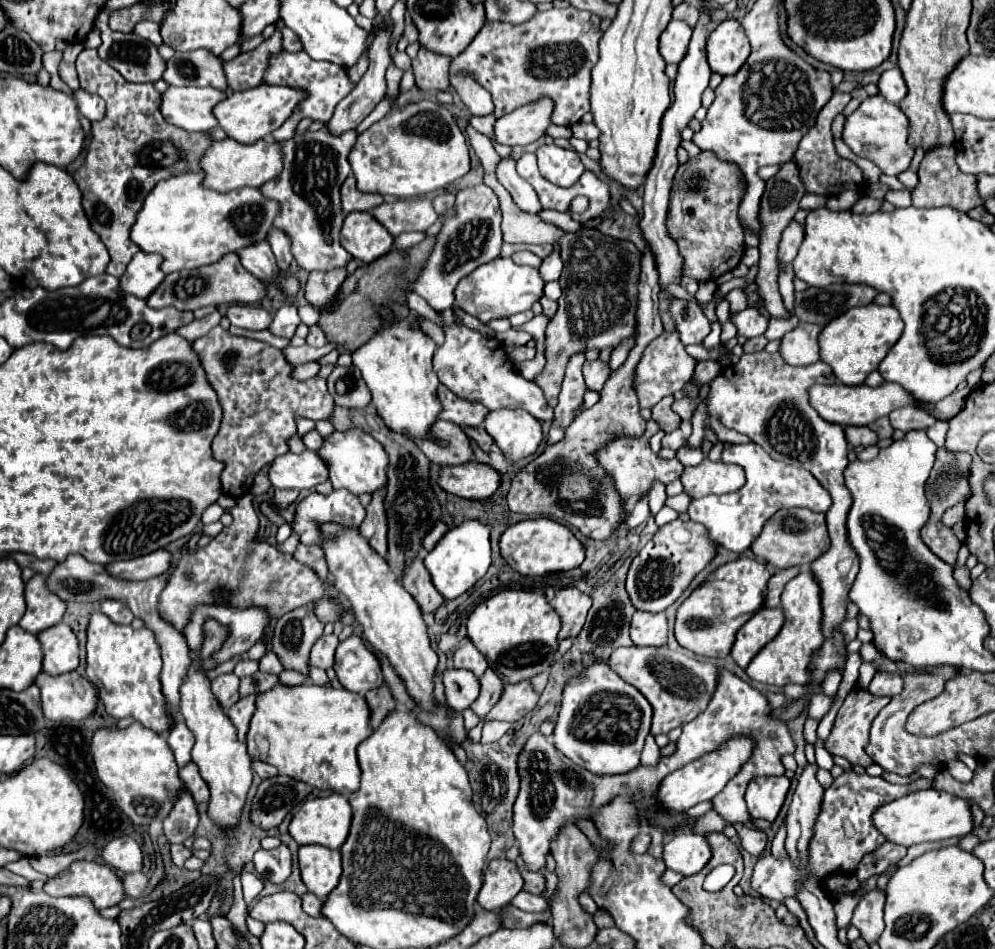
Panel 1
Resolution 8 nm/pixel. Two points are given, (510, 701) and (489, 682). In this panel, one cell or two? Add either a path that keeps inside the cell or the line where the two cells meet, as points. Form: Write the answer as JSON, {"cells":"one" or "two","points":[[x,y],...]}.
{"cells":"two","points":[[483,720],[483,718],[486,718],[486,715],[494,708],[494,705],[498,702],[498,699],[502,696],[502,691],[504,690],[505,684]]}

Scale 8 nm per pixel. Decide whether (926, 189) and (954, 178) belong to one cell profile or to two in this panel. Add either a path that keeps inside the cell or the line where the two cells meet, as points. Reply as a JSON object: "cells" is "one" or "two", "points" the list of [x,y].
{"cells":"one","points":[[941,188]]}

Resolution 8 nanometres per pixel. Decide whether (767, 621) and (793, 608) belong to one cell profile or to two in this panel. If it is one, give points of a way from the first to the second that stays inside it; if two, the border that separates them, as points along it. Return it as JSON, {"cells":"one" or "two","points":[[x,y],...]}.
{"cells":"two","points":[[746,670],[750,661],[778,635],[782,625],[784,625],[785,615],[781,606]]}

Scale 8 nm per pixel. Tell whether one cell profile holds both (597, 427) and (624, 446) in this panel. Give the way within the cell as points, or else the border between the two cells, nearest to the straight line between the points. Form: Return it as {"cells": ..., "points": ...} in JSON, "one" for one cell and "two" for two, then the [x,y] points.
{"cells":"two","points":[[595,459],[595,450],[598,450],[599,446],[609,441],[613,436],[641,437],[641,434],[646,429]]}

